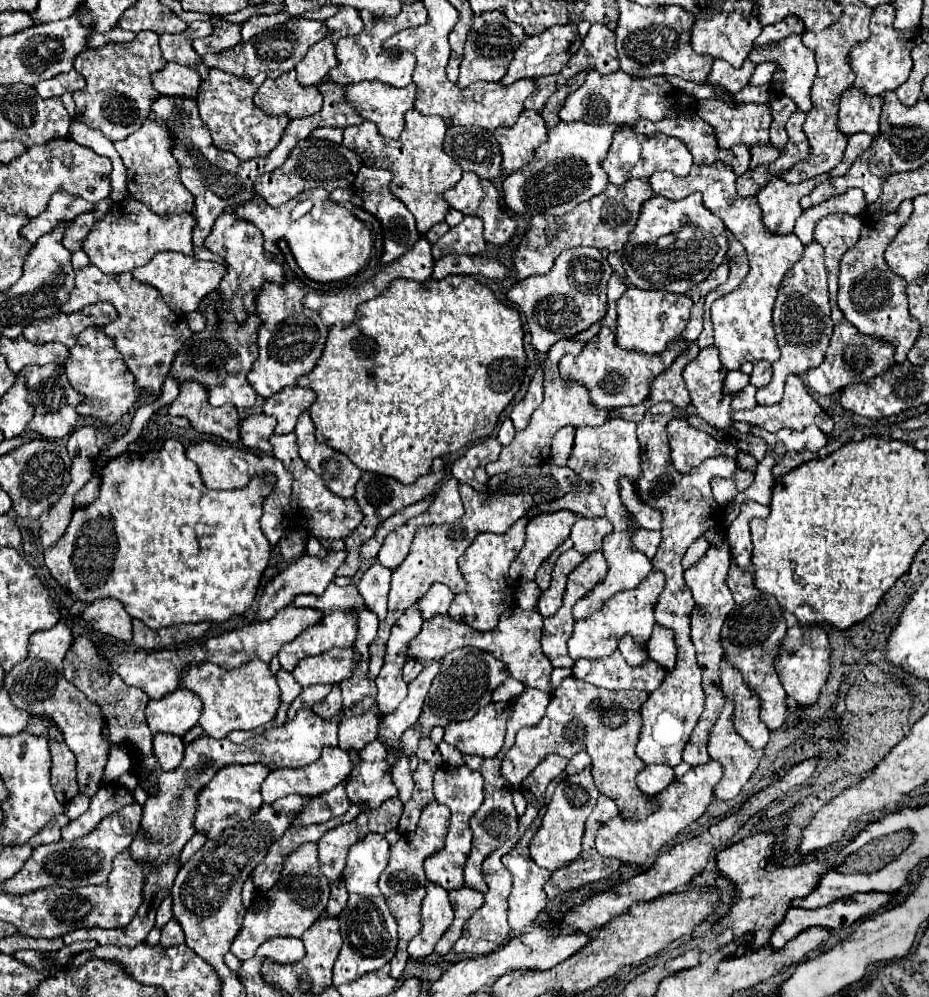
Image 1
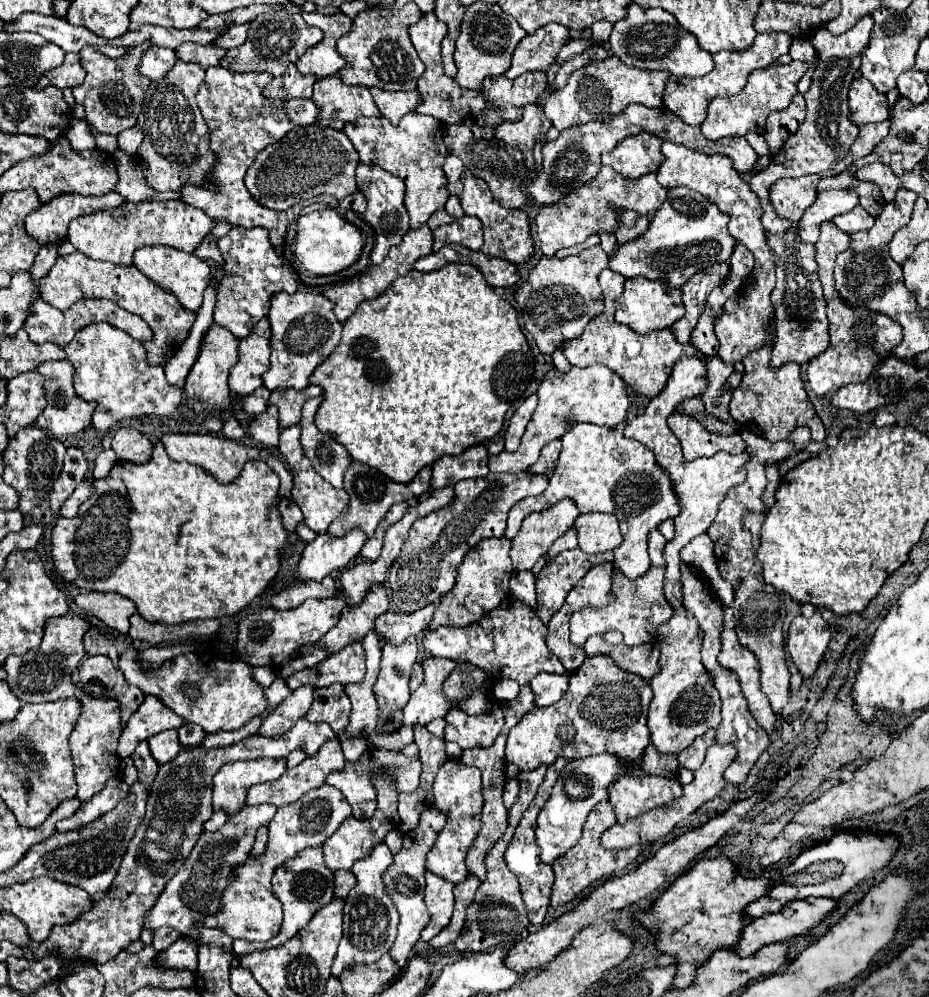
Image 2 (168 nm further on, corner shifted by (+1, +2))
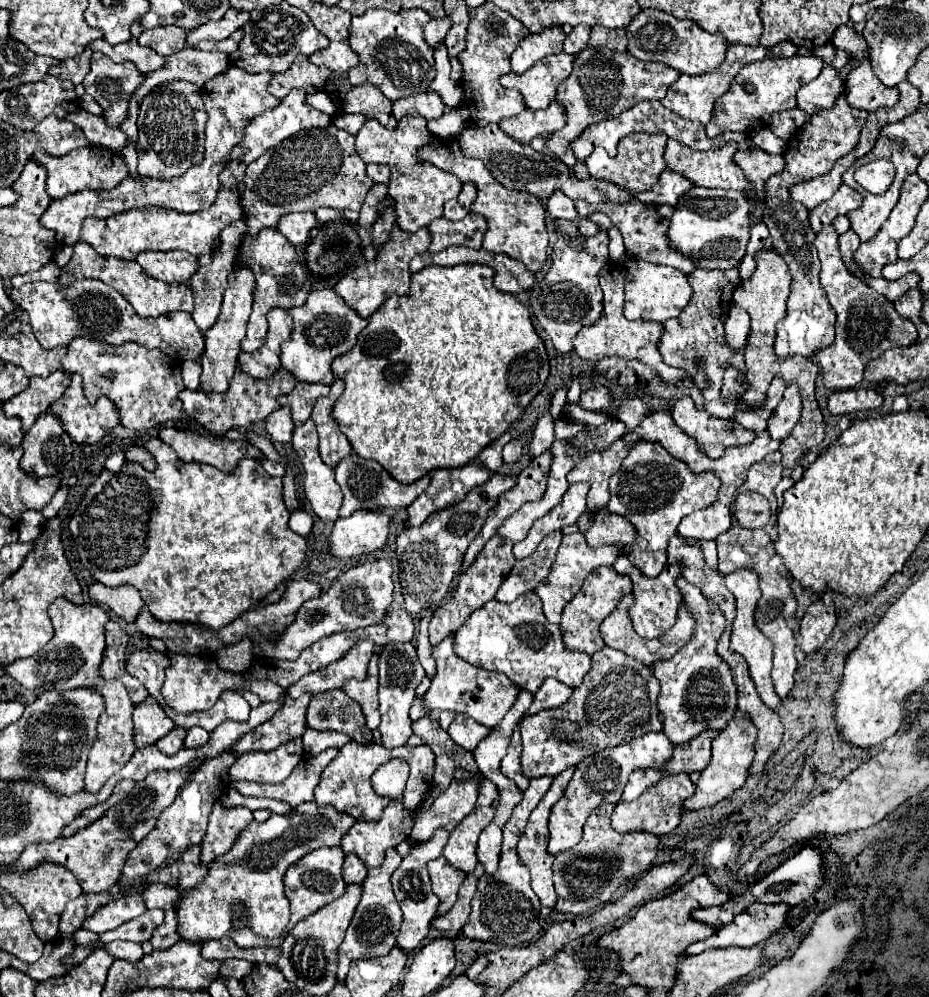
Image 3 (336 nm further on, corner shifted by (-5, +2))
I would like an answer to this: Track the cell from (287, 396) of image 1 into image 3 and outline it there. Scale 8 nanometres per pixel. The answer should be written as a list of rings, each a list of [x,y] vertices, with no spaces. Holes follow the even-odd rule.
[[[297,384],[293,392],[281,394],[277,402],[281,406],[291,408],[291,416],[295,424],[303,424],[311,416],[311,408],[319,396],[327,396],[329,386],[325,384]]]

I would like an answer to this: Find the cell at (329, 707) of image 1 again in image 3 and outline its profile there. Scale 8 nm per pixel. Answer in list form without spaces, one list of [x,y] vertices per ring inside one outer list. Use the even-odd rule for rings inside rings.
[[[327,690],[319,696],[313,696],[307,708],[307,724],[315,730],[335,730],[349,734],[359,744],[371,742],[371,730],[363,720],[359,704],[343,690]]]

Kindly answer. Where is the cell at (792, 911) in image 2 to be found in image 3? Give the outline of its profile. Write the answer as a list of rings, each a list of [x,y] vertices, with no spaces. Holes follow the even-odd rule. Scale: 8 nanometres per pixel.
[[[751,904],[743,914],[735,916],[735,920],[727,926],[721,926],[711,938],[691,944],[687,954],[701,954],[711,948],[751,948],[765,940],[769,940],[775,932],[783,930],[787,924],[789,904]]]

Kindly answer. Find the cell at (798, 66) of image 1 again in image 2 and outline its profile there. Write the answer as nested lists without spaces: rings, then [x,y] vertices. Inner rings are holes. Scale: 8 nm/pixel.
[[[795,38],[793,44],[791,44],[791,50],[789,50],[791,58],[793,60],[803,60],[803,62],[809,62],[811,64],[811,72],[815,70],[817,66],[817,52],[813,48],[813,44],[809,40],[803,40],[803,38]]]

